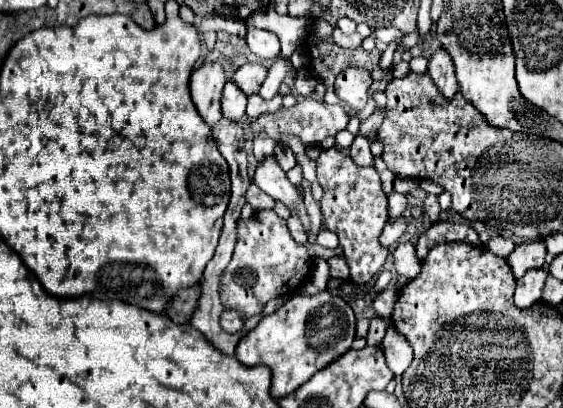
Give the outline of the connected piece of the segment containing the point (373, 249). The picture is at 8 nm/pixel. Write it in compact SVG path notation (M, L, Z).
M336 148L322 150L318 156L318 182L324 188L322 216L328 230L332 230L342 246L346 262L350 266L350 280L358 288L370 284L370 280L382 270L388 256L388 248L380 246L378 238L388 222L388 200L380 186L380 176L374 166L358 166L350 156Z

